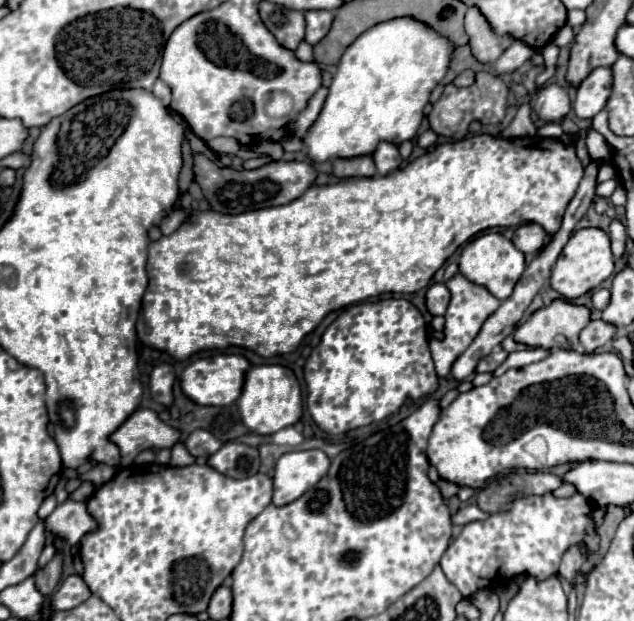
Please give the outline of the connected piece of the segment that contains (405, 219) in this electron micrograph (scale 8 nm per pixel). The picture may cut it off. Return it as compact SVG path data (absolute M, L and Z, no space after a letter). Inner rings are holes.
M472 135L468 139L456 141L456 143L444 143L436 145L436 149L424 153L422 157L410 161L404 169L398 169L390 173L388 177L370 177L370 179L344 179L334 185L316 187L312 185L302 197L278 205L278 207L266 207L256 211L246 211L240 215L222 215L216 211L192 211L188 219L172 233L164 235L158 241L150 243L148 249L148 289L142 297L142 313L136 323L138 339L152 349L164 351L176 361L186 361L190 355L204 351L204 349L226 349L230 345L246 347L262 357L274 357L292 353L300 341L312 333L318 323L336 309L348 307L352 303L360 303L368 297L378 297L382 293L414 293L424 287L428 287L434 273L444 265L444 261L470 237L474 237L478 231L488 227L514 227L522 225L526 221L534 221L540 227L544 227L546 235L554 235L560 229L564 211L574 197L574 191L578 189L578 183L582 179L582 163L576 157L574 147L562 145L558 139L540 139L540 137L524 137L524 139L494 139L492 135Z

